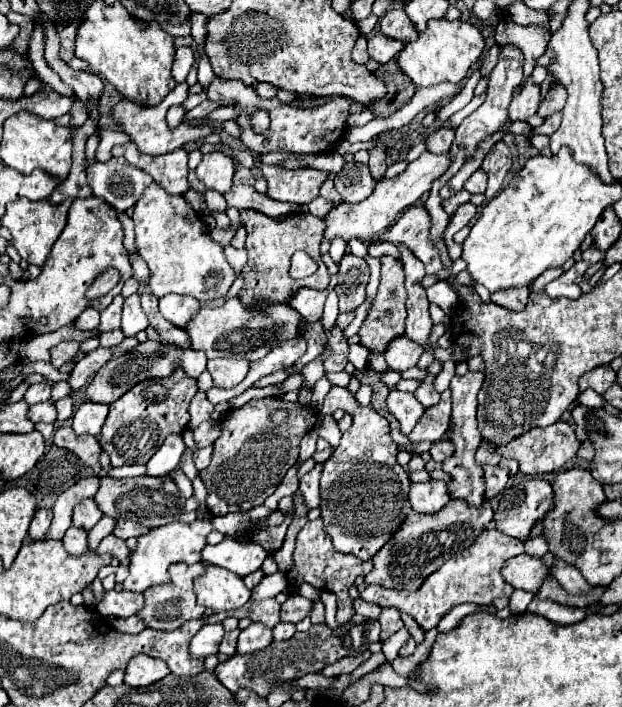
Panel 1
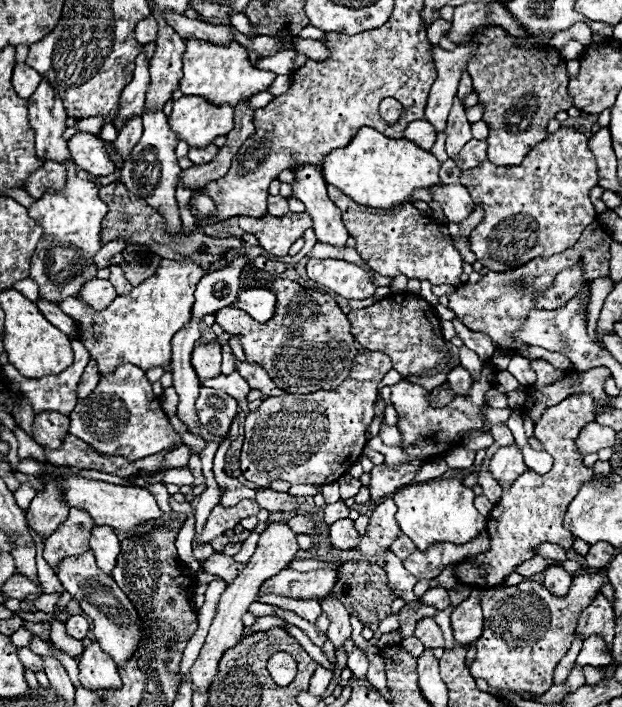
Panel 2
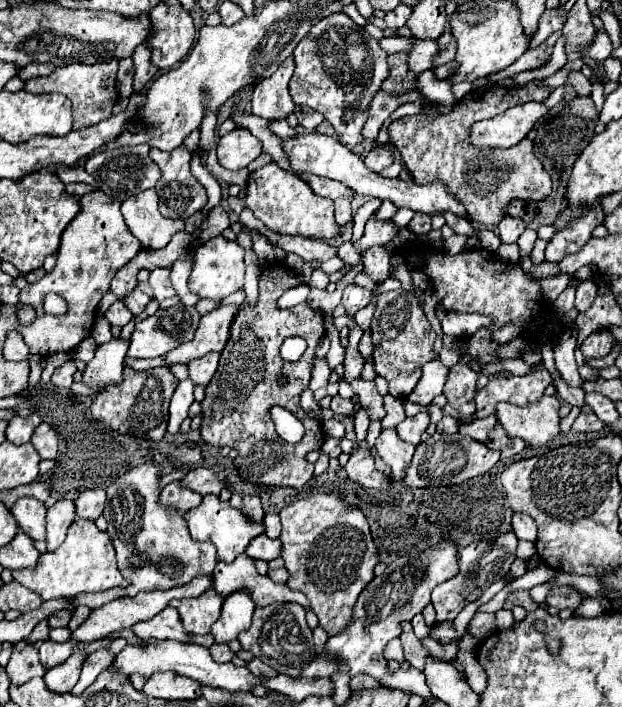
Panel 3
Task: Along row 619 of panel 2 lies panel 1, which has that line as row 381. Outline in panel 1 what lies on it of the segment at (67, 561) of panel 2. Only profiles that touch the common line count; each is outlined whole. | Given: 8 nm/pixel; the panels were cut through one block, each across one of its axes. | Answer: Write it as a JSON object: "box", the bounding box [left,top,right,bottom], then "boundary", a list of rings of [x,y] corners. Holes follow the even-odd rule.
{"box":[84,340,206,404],"boundary":[[[146,340],[144,344],[138,344],[138,348],[134,352],[128,352],[126,356],[120,356],[118,360],[110,360],[106,362],[96,374],[94,378],[88,382],[86,390],[84,390],[84,400],[88,402],[102,402],[102,404],[112,404],[114,400],[118,400],[126,390],[130,390],[134,384],[148,380],[148,378],[156,378],[156,376],[168,376],[174,370],[174,360],[182,362],[182,370],[186,370],[188,376],[198,378],[204,370],[206,370],[206,354],[198,352],[198,350],[180,350],[172,344],[166,342],[152,342]]]}

